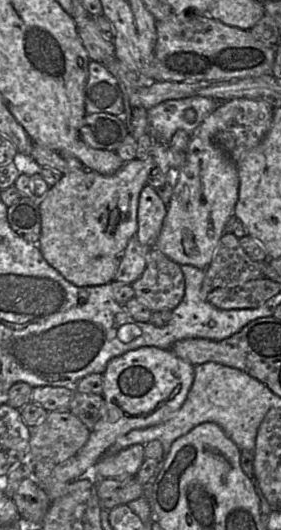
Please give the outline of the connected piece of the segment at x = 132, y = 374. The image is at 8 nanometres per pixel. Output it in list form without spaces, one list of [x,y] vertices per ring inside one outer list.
[[[140,347],[112,358],[102,375],[102,415],[86,444],[73,457],[54,466],[52,475],[58,481],[72,482],[79,477],[87,477],[117,438],[135,429],[158,425],[174,416],[192,386],[194,366],[177,357],[170,349]]]

